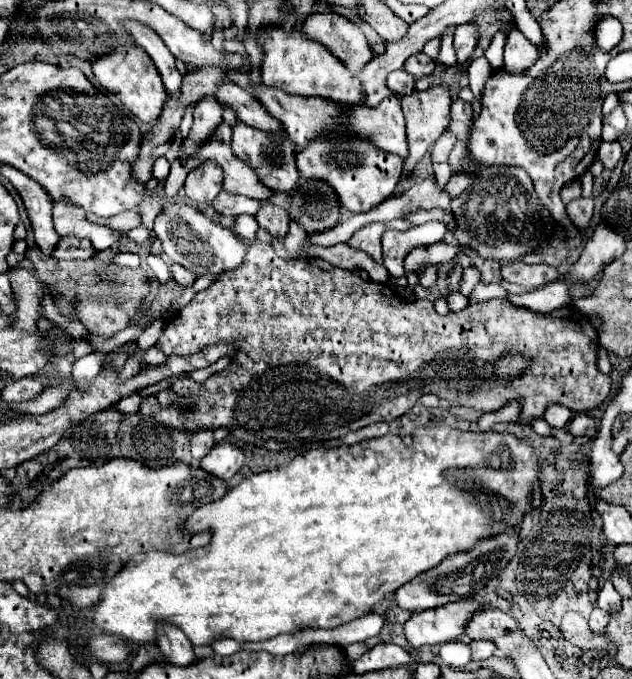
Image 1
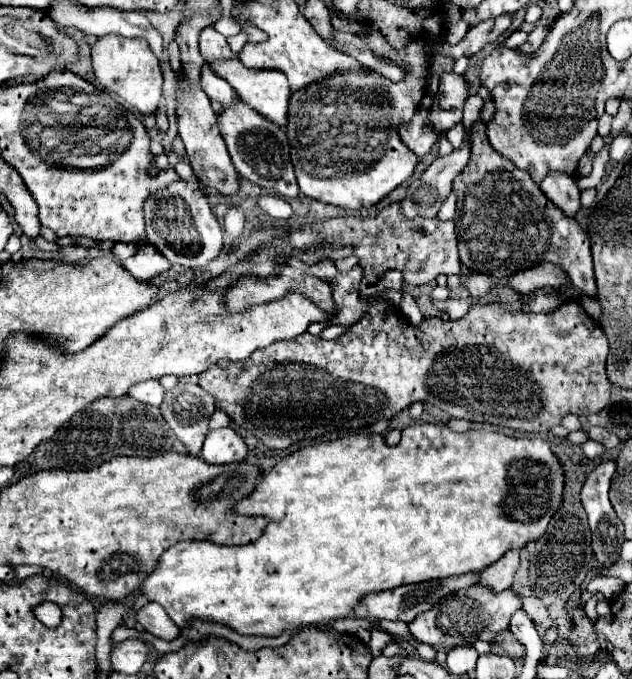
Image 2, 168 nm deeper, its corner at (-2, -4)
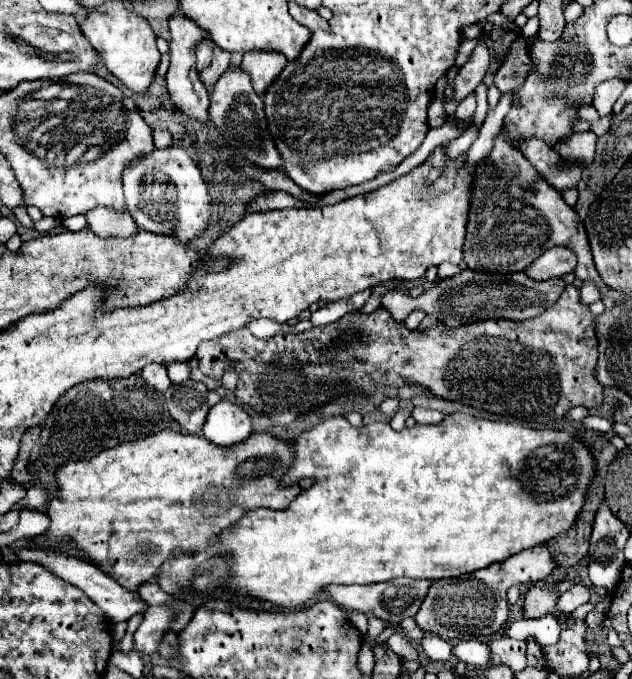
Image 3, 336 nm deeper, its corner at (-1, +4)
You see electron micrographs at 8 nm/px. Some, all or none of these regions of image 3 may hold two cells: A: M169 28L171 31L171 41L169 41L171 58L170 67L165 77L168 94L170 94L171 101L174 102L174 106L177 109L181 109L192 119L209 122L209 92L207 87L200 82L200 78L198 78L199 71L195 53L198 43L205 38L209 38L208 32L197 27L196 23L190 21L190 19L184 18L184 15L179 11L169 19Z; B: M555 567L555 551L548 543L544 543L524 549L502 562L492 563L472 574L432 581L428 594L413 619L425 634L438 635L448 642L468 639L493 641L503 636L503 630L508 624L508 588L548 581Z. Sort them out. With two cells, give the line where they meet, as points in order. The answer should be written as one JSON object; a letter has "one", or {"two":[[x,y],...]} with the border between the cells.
{"A":"one","B":"one"}

